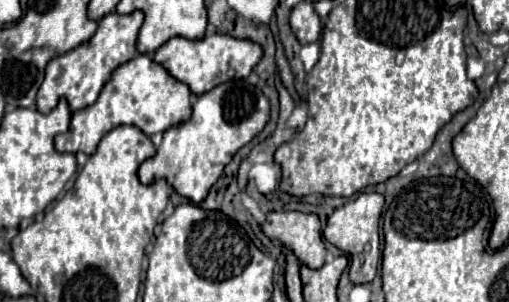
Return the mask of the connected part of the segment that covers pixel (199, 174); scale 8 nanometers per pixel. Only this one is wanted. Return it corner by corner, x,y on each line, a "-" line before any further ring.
242,79
220,83
212,91
198,95
188,121
164,131
164,139
156,149
156,155
140,165
138,177
144,185
164,177
182,197
200,203
222,175
222,169
230,163
232,155
252,141
252,137
264,129
268,119
270,103
260,87

